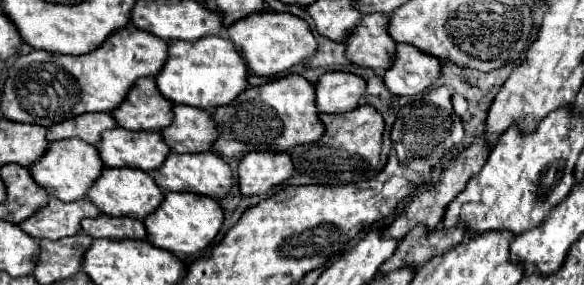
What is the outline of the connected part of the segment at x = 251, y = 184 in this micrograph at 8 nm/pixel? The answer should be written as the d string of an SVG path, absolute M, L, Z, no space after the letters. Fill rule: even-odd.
M253 151L239 161L237 179L241 195L261 195L267 189L287 181L293 175L293 163L287 153Z

